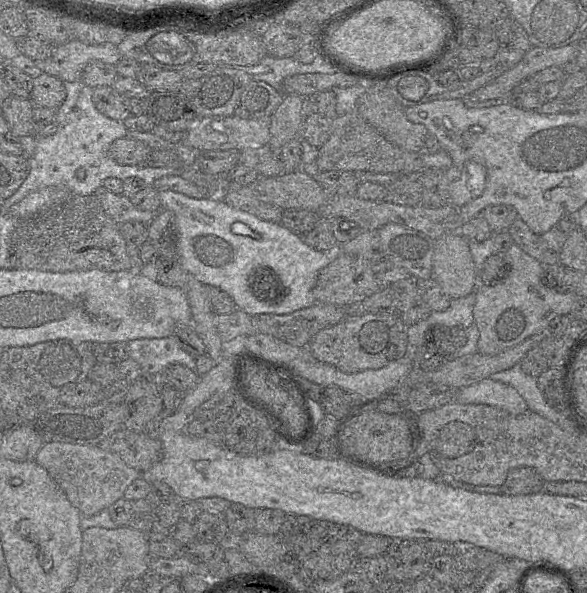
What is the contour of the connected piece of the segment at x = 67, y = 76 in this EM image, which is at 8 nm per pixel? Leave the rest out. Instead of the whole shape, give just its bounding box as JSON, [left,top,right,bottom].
[36,39,121,82]

